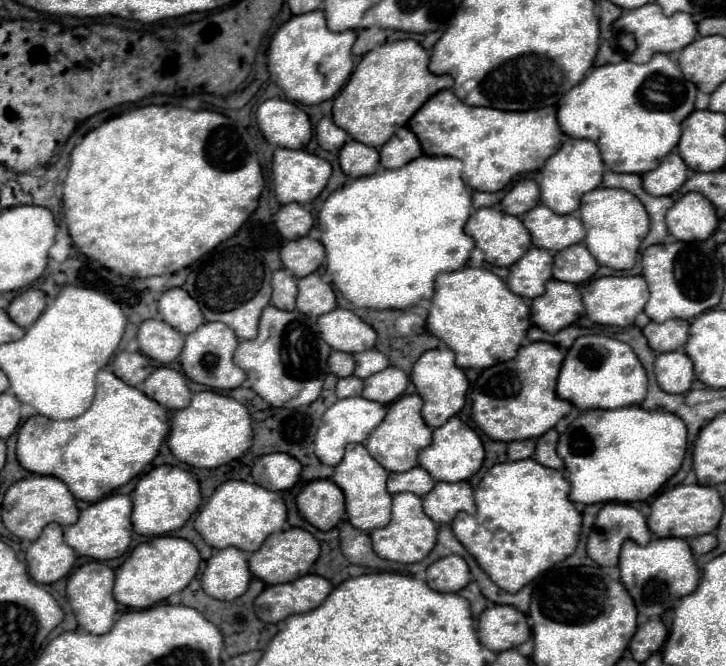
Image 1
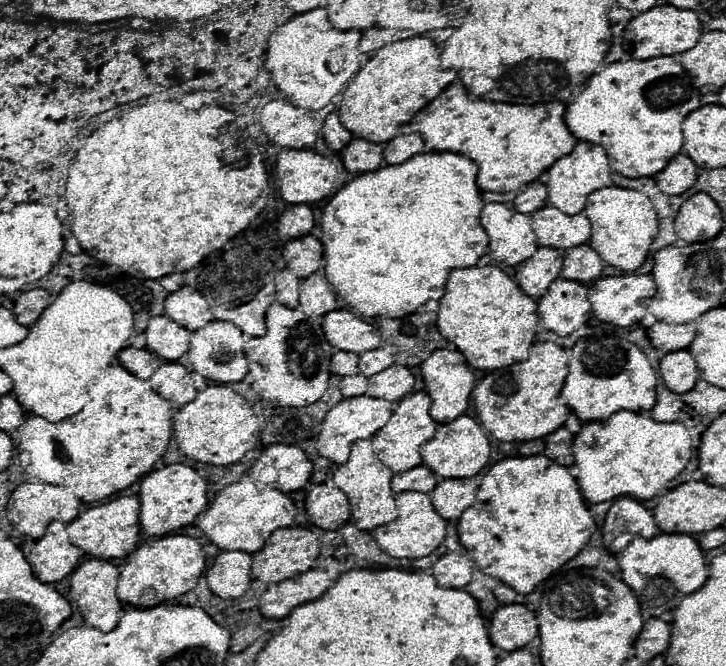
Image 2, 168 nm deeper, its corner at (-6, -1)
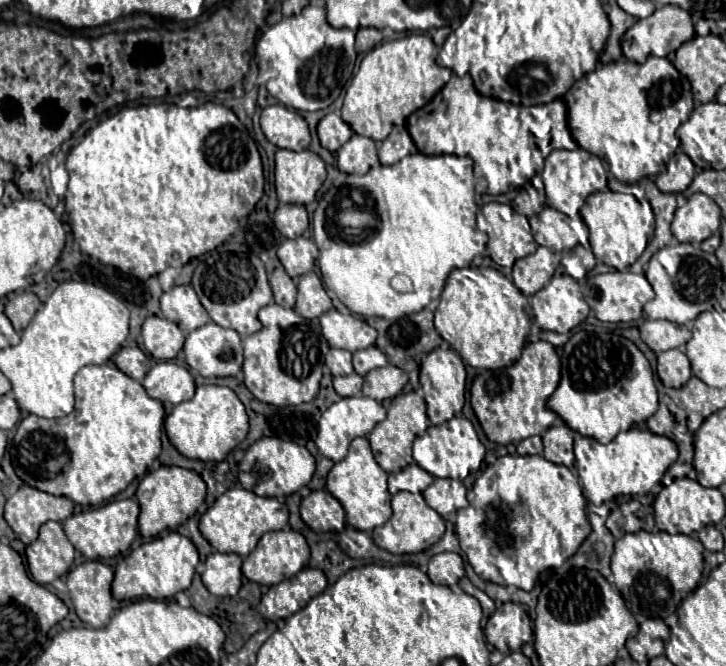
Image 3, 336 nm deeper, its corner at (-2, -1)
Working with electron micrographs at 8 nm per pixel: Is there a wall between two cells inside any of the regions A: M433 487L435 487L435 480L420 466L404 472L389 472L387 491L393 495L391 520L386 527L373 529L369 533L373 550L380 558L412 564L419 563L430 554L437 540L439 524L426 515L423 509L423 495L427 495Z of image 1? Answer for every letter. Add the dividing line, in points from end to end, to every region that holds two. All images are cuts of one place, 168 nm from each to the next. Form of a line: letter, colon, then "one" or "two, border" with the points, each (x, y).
A: two, border (393, 495), (396, 492), (409, 491), (422, 497)

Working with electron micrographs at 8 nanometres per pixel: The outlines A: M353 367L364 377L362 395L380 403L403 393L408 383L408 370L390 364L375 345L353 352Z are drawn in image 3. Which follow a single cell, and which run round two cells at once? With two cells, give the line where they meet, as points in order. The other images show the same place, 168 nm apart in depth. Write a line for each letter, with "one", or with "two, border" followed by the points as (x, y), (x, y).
A: two, border (389, 363), (370, 369), (362, 376)

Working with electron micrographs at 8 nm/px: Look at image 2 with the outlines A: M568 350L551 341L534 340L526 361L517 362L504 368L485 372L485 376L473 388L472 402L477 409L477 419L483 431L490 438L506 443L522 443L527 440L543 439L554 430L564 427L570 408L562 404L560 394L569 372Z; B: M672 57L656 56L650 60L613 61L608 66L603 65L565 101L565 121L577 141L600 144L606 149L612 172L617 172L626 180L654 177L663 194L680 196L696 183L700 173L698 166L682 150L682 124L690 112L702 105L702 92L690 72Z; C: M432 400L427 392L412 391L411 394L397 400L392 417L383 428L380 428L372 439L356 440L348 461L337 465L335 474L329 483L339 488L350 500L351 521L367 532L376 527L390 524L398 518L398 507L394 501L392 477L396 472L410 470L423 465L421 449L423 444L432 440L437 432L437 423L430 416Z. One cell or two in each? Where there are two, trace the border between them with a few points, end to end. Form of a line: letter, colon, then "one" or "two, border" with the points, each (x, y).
A: one
B: two, border (681, 149), (666, 163), (653, 176)
C: two, border (371, 439), (371, 450), (373, 453), (394, 472)

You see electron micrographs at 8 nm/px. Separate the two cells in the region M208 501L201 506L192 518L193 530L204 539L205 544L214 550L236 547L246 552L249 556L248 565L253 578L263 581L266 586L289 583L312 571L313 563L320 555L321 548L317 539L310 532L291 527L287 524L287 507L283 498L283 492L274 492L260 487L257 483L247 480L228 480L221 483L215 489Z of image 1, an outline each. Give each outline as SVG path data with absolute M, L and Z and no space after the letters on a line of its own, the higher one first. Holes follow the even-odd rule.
M250 479L223 482L209 498L192 518L191 525L214 550L236 547L248 555L260 549L272 533L288 527L283 492L264 489Z
M288 526L285 530L272 533L262 543L260 549L249 553L248 565L253 578L263 581L266 586L289 583L312 571L313 563L320 555L321 548L310 532Z

